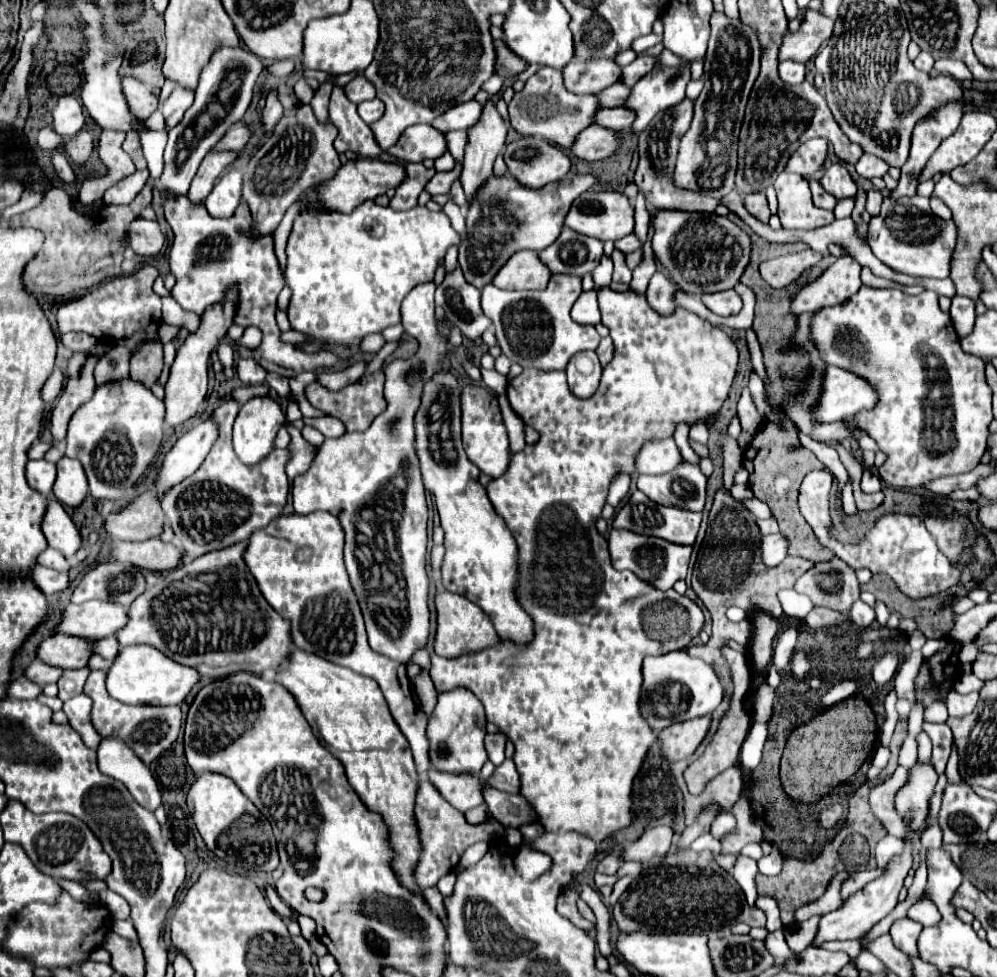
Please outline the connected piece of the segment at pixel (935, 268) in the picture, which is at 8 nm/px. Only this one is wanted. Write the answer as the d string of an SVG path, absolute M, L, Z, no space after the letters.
M884 197L882 211L878 217L872 217L868 227L868 243L874 255L898 273L912 277L932 277L946 279L950 277L950 261L958 241L958 227L954 219L944 221L930 211L926 197Z

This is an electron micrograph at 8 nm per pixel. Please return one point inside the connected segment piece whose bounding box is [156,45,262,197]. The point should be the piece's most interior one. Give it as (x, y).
(188, 142)

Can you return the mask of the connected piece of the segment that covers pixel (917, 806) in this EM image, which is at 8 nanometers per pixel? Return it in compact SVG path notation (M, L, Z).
M916 763L910 773L910 783L896 795L896 809L910 819L910 831L926 827L926 813L938 775L934 767Z

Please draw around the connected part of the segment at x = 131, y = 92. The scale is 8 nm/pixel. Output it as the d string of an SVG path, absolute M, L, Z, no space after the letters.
M124 77L122 79L122 89L128 99L128 105L136 117L150 117L160 105L158 105L158 95L152 93L142 81L134 77Z

